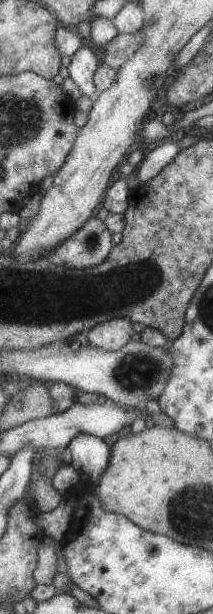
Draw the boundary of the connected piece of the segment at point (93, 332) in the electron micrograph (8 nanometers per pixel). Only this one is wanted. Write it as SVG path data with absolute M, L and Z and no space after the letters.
M112 318L88 331L90 346L105 350L117 350L125 346L132 337L132 322L128 318Z

